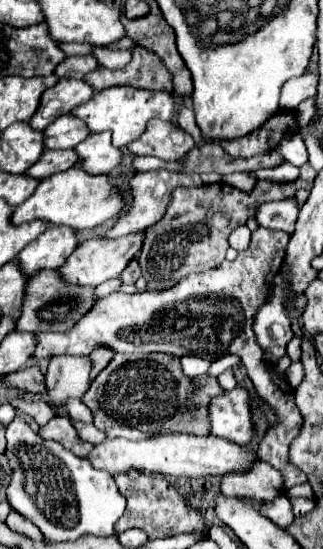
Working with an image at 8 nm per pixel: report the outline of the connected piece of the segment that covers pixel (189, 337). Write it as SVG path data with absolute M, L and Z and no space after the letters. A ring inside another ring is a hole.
M257 227L257 231L251 233L251 243L247 247L247 251L241 251L237 255L235 261L223 261L221 267L205 271L205 273L193 273L189 277L185 277L185 281L179 281L177 285L173 285L173 289L163 289L157 293L135 293L135 295L127 295L127 293L111 293L103 299L97 301L97 305L85 313L85 317L73 325L73 329L65 331L65 333L37 333L37 349L33 351L35 361L39 359L49 359L53 355L89 355L93 351L95 345L105 345L115 353L153 353L153 351L161 351L161 353L169 353L169 355L195 355L195 357L203 357L209 361L217 361L225 355L239 355L243 365L247 367L247 375L253 381L257 393L261 393L261 397L265 397L269 403L273 403L273 411L279 413L279 427L269 429L263 437L263 441L259 443L259 459L271 463L275 469L279 469L285 477L285 487L293 487L299 483L305 483L307 477L301 469L297 469L291 461L289 461L289 445L293 441L293 437L297 437L297 431L301 431L301 413L293 401L293 389L286 381L284 374L275 375L271 373L267 365L263 363L263 351L257 345L257 339L253 337L253 313L257 313L257 309L261 309L261 305L265 303L265 297L269 295L269 285L273 281L273 277L279 273L281 269L281 261L285 257L285 245L289 243L289 235L285 231L275 231L275 229L265 229L265 227Z

